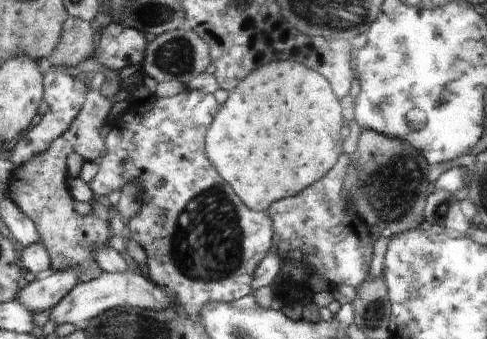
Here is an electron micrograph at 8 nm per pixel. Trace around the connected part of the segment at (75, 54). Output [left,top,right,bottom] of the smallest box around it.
[38,17,96,73]

